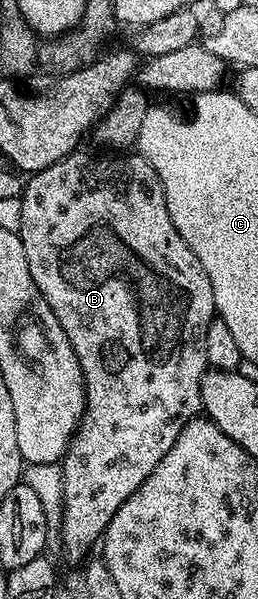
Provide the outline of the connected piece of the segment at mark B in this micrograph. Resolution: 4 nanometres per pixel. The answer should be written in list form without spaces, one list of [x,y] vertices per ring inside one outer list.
[[[75,151],[64,159],[52,163],[52,167],[44,167],[44,171],[33,174],[25,182],[21,193],[22,210],[20,211],[20,227],[17,229],[19,239],[24,243],[24,255],[28,259],[28,271],[32,275],[35,287],[44,295],[48,307],[52,307],[52,315],[64,327],[64,335],[68,335],[68,343],[76,351],[76,359],[80,363],[82,378],[86,384],[86,410],[82,412],[82,422],[66,456],[60,462],[60,472],[64,483],[64,503],[62,504],[62,553],[70,561],[87,560],[90,548],[101,542],[108,523],[116,511],[156,471],[156,463],[168,455],[172,443],[176,443],[176,435],[195,417],[203,412],[202,408],[202,376],[206,374],[206,328],[216,316],[212,283],[208,283],[208,275],[196,259],[192,247],[184,243],[180,231],[170,218],[168,202],[164,195],[164,187],[156,175],[156,171],[141,155],[135,157],[93,157],[90,153]]]

